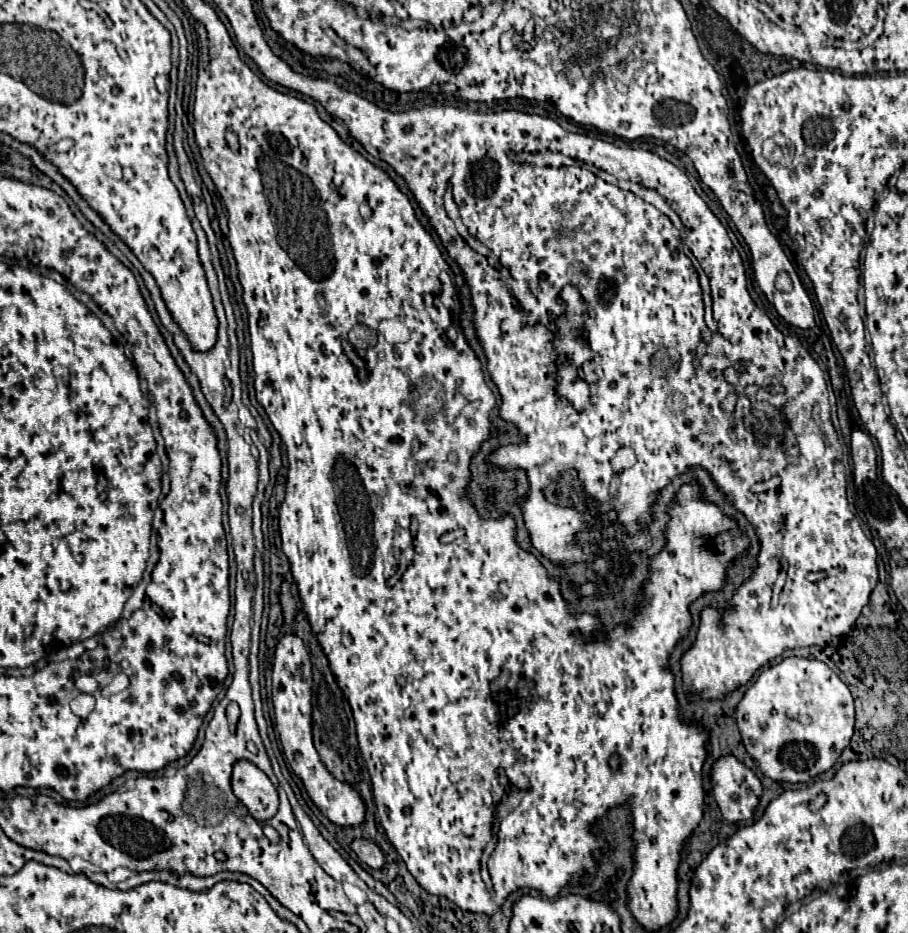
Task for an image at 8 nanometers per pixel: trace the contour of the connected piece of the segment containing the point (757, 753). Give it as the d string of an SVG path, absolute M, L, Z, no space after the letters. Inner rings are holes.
M788 657L782 663L762 671L758 679L748 687L736 707L736 723L742 733L746 751L766 777L774 781L804 783L826 773L838 761L840 753L848 747L854 733L854 699L850 695L850 689L826 663L818 659Z

